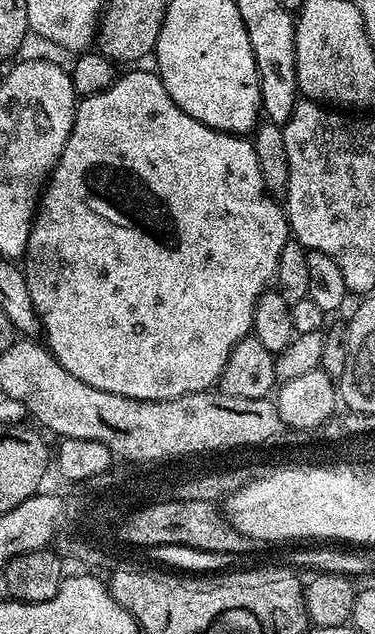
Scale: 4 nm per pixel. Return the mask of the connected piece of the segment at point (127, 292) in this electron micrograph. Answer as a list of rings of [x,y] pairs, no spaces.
[[[157,71],[126,72],[123,76],[121,73],[104,90],[100,90],[91,96],[83,96],[77,101],[74,109],[74,125],[68,134],[68,142],[56,162],[54,171],[50,173],[44,185],[38,211],[34,214],[34,225],[26,243],[24,271],[26,281],[28,282],[28,294],[32,294],[34,309],[42,323],[44,343],[49,348],[50,353],[56,358],[56,362],[60,362],[60,366],[64,366],[64,370],[68,370],[68,374],[80,378],[80,382],[84,382],[88,386],[96,386],[96,390],[104,390],[108,394],[120,394],[124,398],[132,398],[133,400],[175,400],[193,392],[205,392],[217,385],[220,374],[224,370],[224,366],[228,362],[232,350],[241,340],[251,335],[254,326],[254,312],[258,308],[258,299],[262,297],[263,292],[271,287],[272,281],[277,277],[280,250],[284,250],[286,241],[291,239],[291,236],[290,225],[286,223],[283,205],[275,197],[266,193],[253,139],[247,138],[242,134],[221,132],[215,128],[209,128],[208,126],[204,126],[204,122],[196,122],[196,118],[184,114],[184,110],[180,110],[180,106],[176,106],[176,102],[172,102],[168,90],[164,90],[164,82],[158,77]]]

